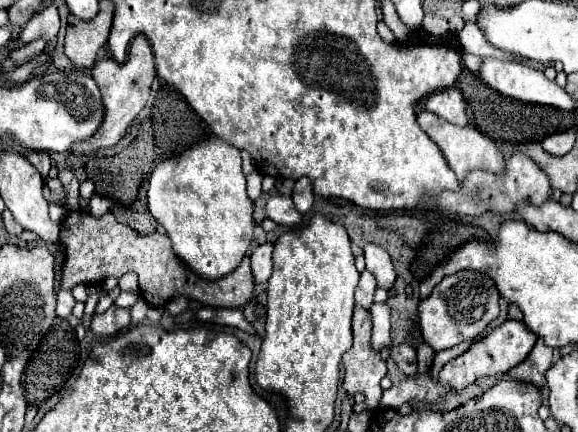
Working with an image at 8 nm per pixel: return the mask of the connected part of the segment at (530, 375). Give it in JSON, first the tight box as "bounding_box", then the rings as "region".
{"bounding_box":[510,338,552,388],"region":[[[538,338],[532,352],[528,354],[528,358],[522,364],[518,364],[516,368],[512,368],[510,376],[518,378],[522,382],[530,382],[540,388],[540,386],[544,386],[544,374],[546,374],[548,366],[552,366],[552,348],[546,346],[542,338]]]}

